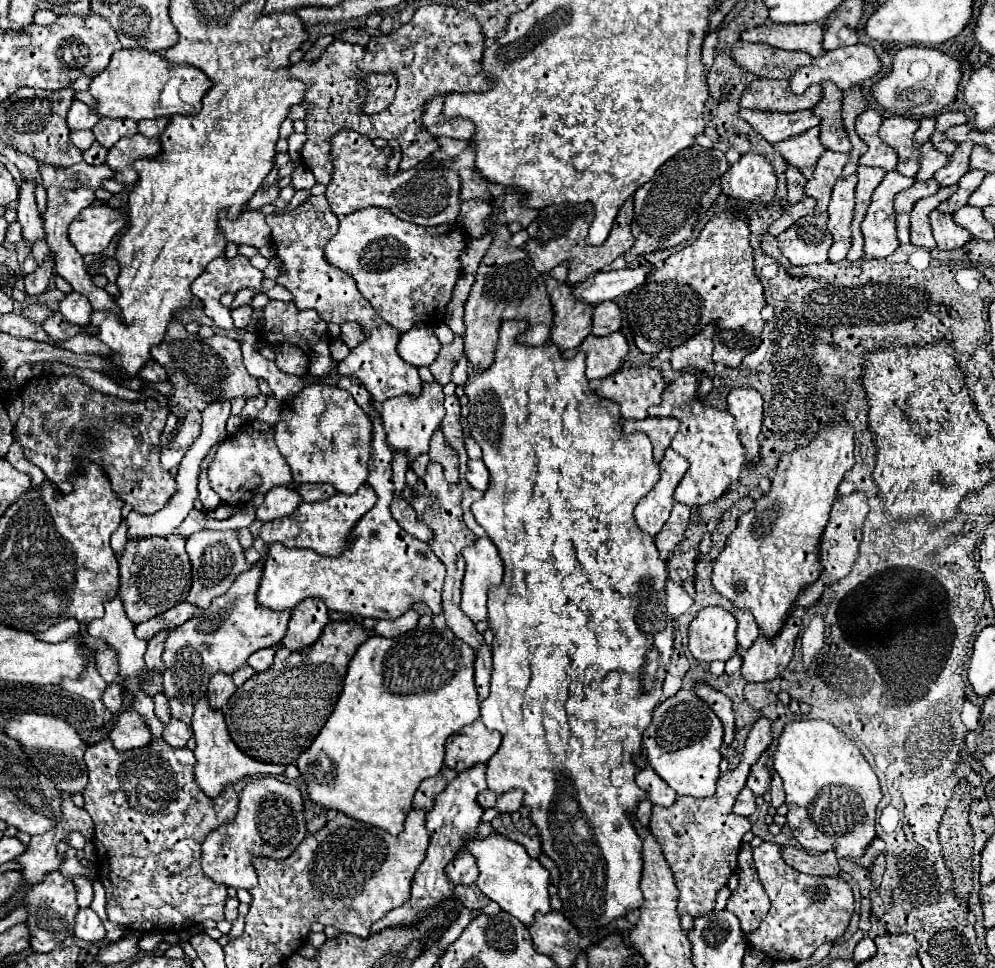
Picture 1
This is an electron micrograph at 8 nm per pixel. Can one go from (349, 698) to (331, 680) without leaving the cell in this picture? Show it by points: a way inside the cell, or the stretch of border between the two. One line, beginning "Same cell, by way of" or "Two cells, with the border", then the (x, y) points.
Two cells, with the border (322, 727), (328, 722), (328, 717), (334, 711), (336, 701), (338, 701), (340, 692), (343, 689), (348, 665), (357, 650)

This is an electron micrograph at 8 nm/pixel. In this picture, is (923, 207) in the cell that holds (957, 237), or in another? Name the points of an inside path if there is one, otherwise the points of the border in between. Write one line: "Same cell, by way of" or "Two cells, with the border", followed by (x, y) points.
Two cells, with the border (937, 247), (936, 240), (933, 236), (929, 216), (932, 211), (935, 211), (938, 208)

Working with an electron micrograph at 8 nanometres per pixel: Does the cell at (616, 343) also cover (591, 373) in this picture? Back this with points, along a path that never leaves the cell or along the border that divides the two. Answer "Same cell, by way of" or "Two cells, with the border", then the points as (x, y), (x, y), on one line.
Same cell, by way of (617, 350)

